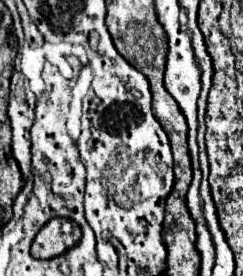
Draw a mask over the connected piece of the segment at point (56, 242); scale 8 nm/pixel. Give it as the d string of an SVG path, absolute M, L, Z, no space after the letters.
M52 219L40 229L36 239L32 241L32 257L54 259L80 243L82 231L78 225L74 225L72 233L62 233L60 225L62 225L62 219Z

